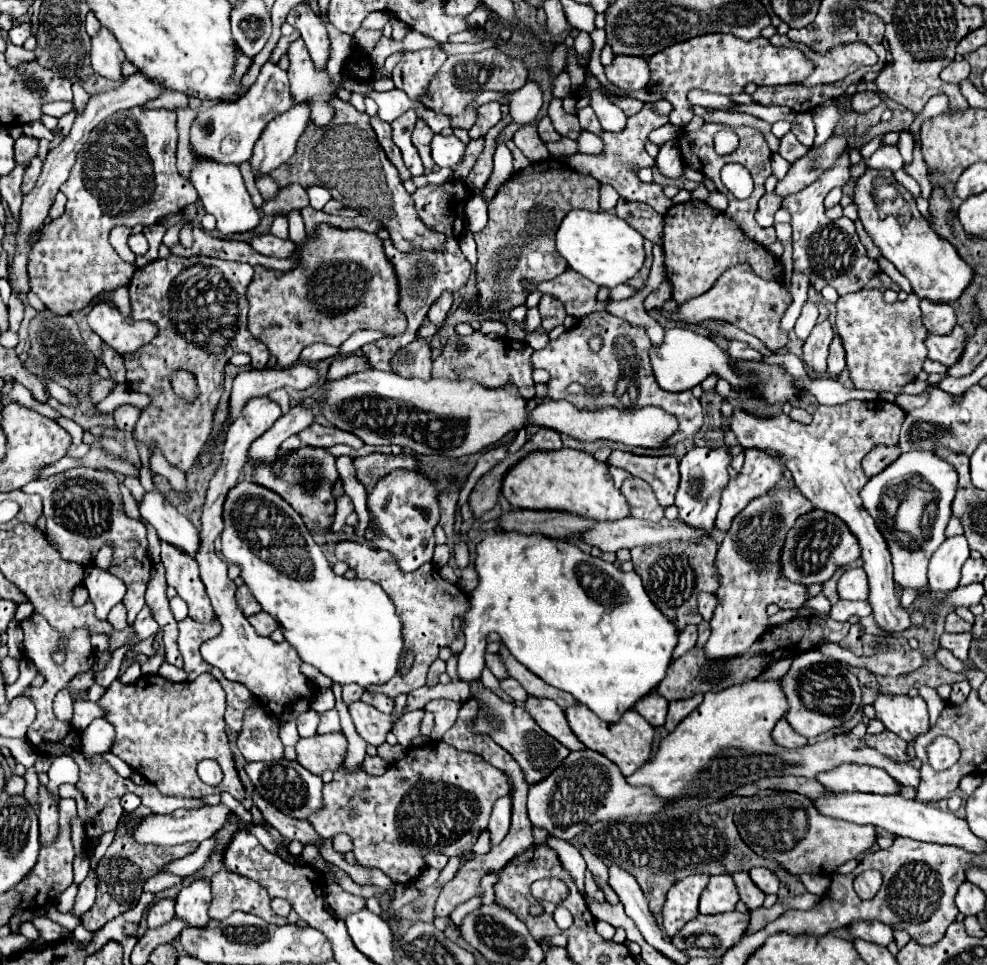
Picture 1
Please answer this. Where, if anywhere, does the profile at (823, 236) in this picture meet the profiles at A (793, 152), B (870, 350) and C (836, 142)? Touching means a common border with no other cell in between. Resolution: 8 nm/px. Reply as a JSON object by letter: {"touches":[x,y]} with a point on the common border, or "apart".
{"A":"apart","B":{"touches":[852,291]},"C":{"touches":[818,177]}}

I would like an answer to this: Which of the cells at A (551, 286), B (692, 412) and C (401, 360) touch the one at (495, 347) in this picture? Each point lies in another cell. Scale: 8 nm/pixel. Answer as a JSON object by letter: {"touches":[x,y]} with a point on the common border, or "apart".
{"A":"apart","B":{"touches":[530,361]},"C":{"touches":[432,366]}}

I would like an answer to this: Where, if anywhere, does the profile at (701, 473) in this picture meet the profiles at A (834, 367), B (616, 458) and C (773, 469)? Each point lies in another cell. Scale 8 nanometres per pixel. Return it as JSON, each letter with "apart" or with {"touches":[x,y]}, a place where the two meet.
{"A":"apart","B":{"touches":[678,482]},"C":{"touches":[719,502]}}

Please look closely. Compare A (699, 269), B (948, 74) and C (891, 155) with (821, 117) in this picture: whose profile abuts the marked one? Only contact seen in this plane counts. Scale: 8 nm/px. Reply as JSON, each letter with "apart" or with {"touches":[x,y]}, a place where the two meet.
{"A":"apart","B":"apart","C":"apart"}

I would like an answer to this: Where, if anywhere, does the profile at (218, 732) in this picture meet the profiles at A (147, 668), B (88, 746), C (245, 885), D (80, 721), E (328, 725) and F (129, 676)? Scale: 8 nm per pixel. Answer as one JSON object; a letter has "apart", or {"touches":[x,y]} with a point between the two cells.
{"A":{"touches":[150,673]},"B":{"touches":[113,729]},"C":"apart","D":{"touches":[101,708]},"E":"apart","F":{"touches":[130,683]}}

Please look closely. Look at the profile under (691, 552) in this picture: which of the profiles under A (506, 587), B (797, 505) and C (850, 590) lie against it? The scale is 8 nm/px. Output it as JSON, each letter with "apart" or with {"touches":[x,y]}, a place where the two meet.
{"A":{"touches":[653,602]},"B":{"touches":[717,570]},"C":"apart"}

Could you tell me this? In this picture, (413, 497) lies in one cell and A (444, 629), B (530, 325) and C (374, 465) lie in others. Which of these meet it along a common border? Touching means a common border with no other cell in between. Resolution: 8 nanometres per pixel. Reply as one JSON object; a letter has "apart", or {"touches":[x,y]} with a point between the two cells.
{"A":{"touches":[398,565]},"B":"apart","C":{"touches":[389,472]}}

